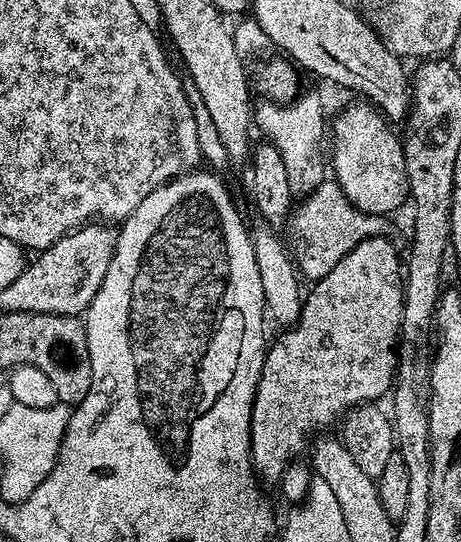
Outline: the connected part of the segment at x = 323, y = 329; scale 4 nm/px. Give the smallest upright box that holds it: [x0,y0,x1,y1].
[251,236,405,483]

